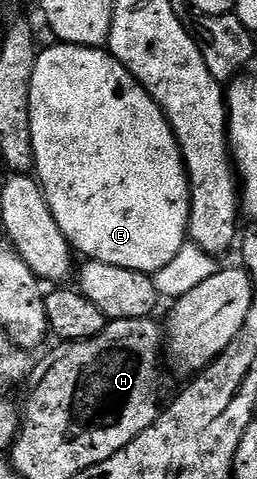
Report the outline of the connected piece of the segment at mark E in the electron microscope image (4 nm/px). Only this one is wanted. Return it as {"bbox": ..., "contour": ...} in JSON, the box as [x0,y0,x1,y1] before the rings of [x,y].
{"bbox":[30,43,190,274],"contour":[[[58,43],[51,48],[42,48],[32,70],[30,87],[30,125],[32,126],[32,150],[34,151],[34,172],[44,198],[56,218],[56,226],[68,238],[71,249],[79,257],[96,262],[108,262],[108,266],[124,266],[124,270],[136,270],[153,274],[160,271],[188,243],[190,231],[190,180],[186,176],[186,163],[182,148],[168,118],[160,106],[140,86],[140,82],[105,47],[79,48],[76,44]]]}

